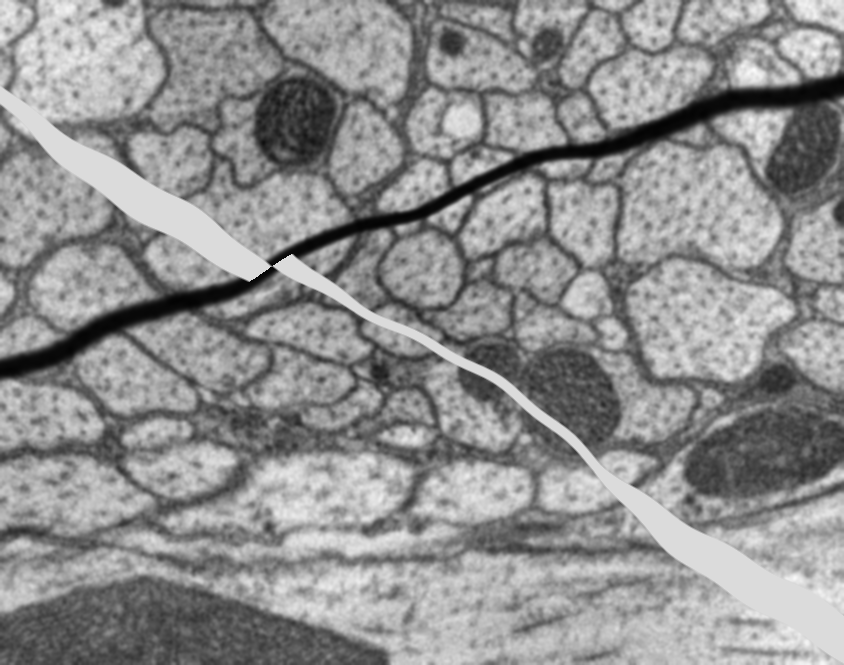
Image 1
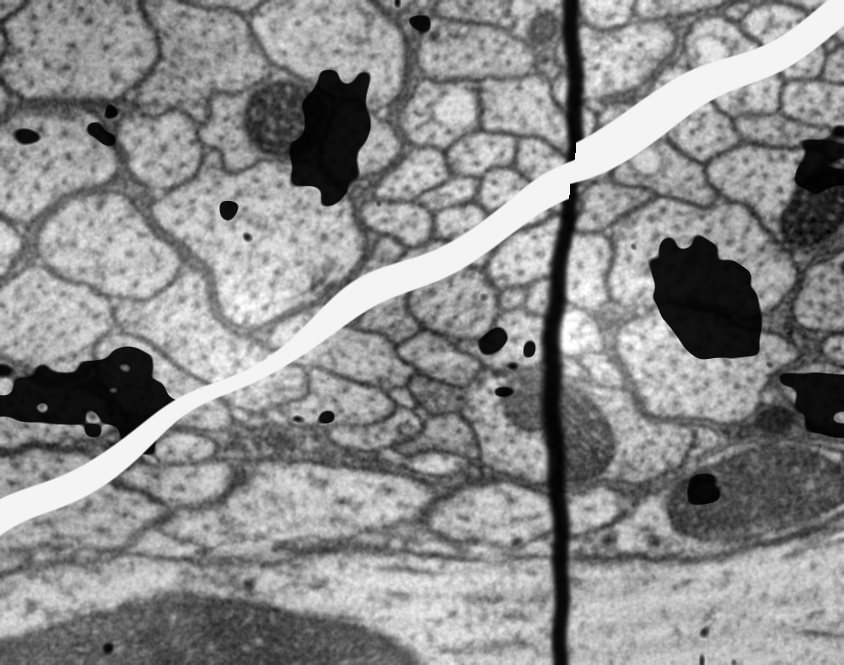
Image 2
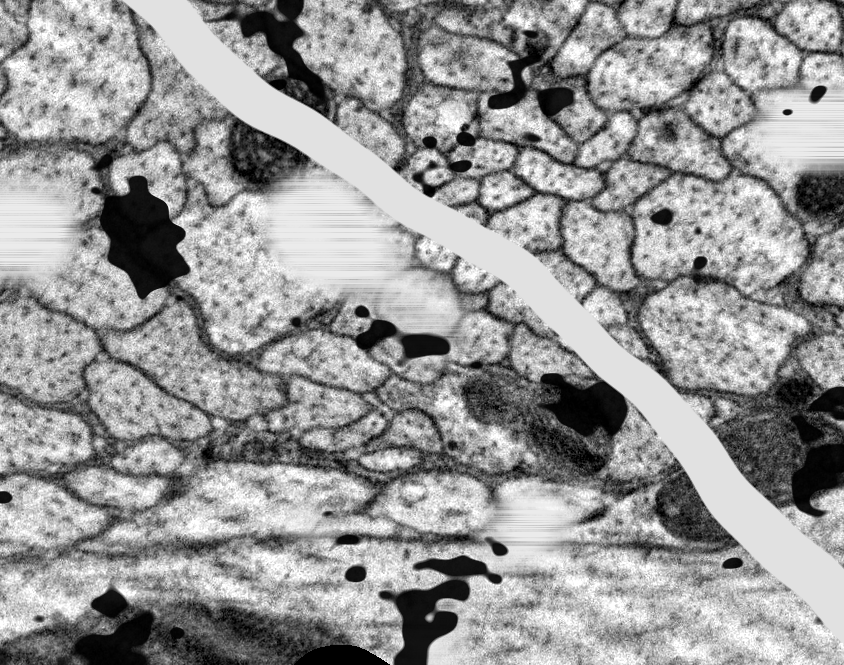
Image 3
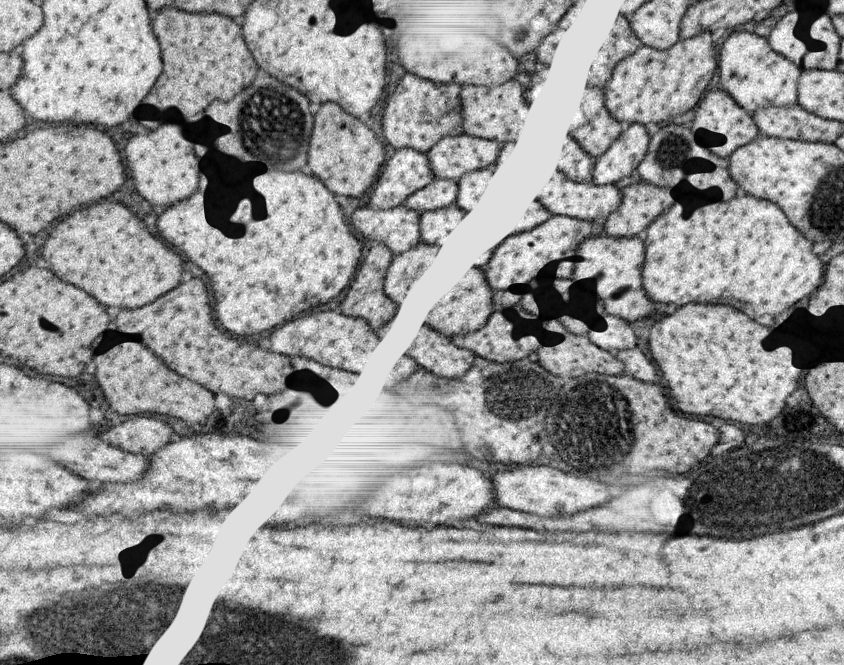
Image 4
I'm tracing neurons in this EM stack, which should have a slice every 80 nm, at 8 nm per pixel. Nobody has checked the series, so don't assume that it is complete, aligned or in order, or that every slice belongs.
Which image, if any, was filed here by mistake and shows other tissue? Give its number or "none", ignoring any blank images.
none

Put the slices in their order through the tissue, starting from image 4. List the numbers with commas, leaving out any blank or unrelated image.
4, 3, 2, 1

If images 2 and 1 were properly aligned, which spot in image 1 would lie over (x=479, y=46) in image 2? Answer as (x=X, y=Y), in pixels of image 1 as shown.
(x=489, y=57)

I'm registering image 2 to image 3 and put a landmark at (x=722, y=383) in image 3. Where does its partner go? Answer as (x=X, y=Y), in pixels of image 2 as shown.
(x=704, y=411)

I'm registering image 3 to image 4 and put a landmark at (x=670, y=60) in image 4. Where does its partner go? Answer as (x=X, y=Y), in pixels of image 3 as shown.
(x=668, y=46)

